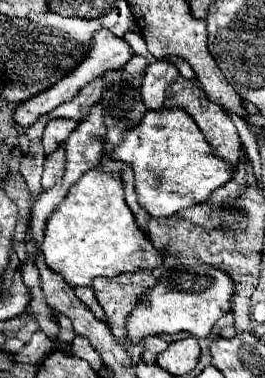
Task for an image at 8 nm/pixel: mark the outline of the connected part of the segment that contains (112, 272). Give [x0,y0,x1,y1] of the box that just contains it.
[40,169,162,287]

